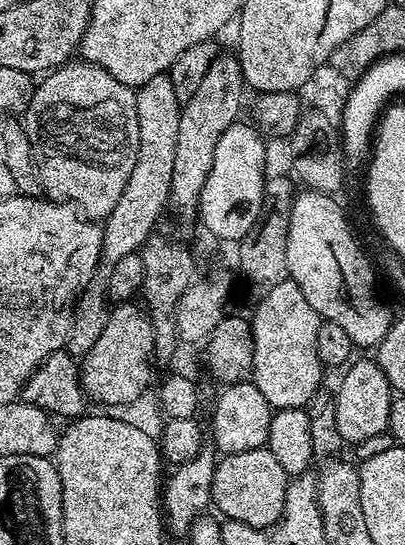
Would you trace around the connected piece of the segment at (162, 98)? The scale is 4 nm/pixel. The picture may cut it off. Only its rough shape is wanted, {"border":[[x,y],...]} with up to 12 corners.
{"border":[[171,74],[135,88],[138,157],[103,220],[101,260],[139,252],[169,206]]}

